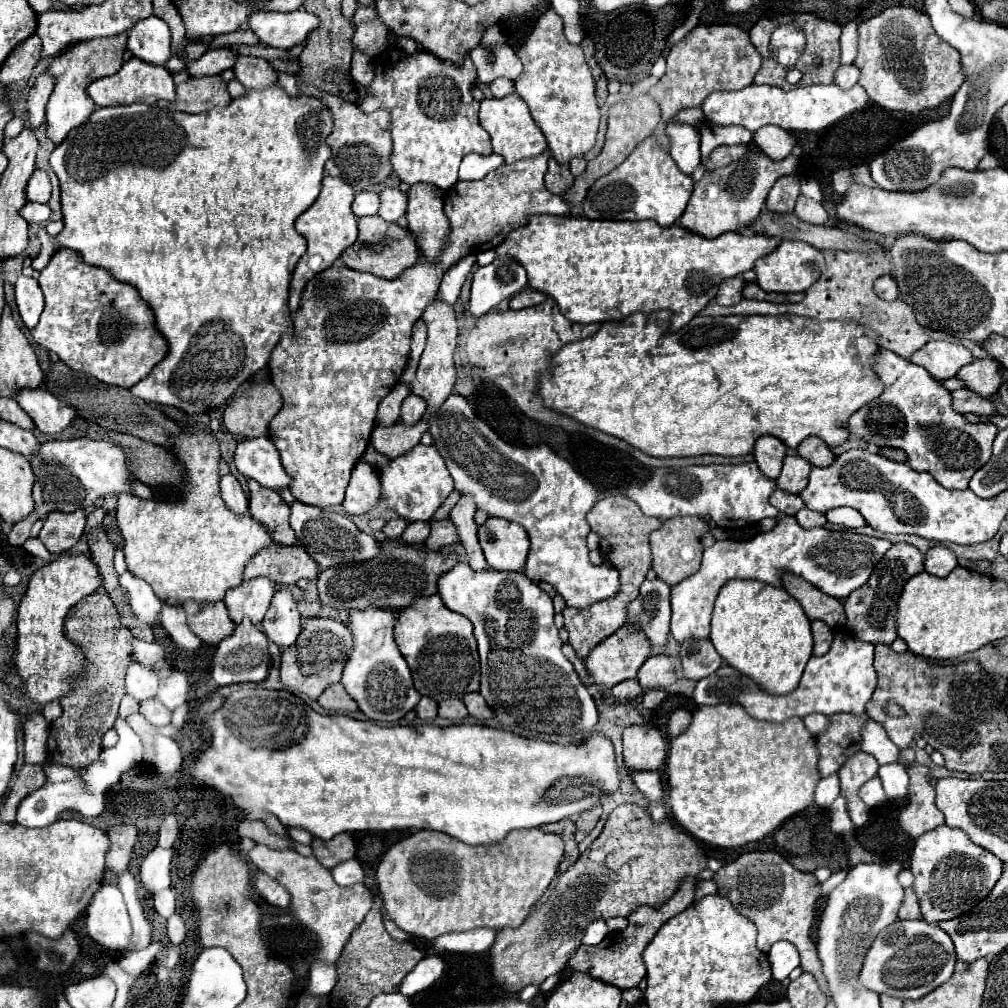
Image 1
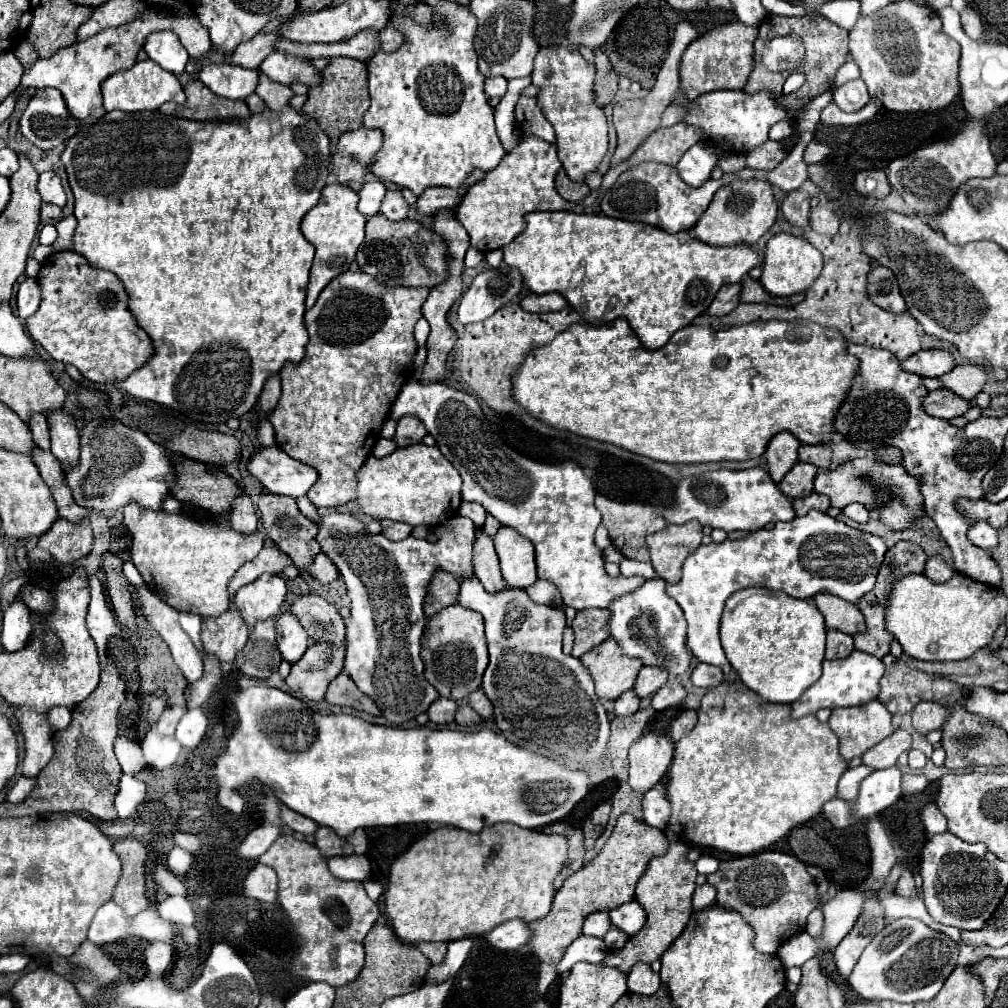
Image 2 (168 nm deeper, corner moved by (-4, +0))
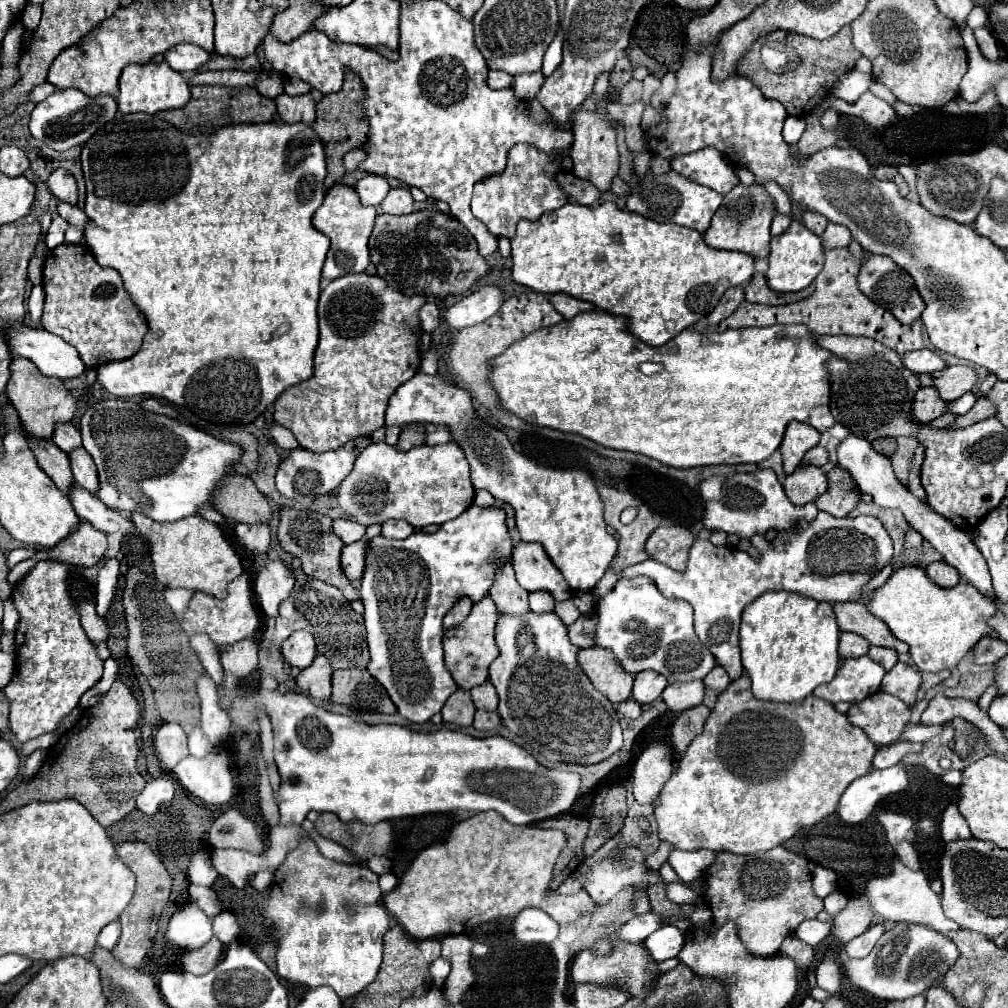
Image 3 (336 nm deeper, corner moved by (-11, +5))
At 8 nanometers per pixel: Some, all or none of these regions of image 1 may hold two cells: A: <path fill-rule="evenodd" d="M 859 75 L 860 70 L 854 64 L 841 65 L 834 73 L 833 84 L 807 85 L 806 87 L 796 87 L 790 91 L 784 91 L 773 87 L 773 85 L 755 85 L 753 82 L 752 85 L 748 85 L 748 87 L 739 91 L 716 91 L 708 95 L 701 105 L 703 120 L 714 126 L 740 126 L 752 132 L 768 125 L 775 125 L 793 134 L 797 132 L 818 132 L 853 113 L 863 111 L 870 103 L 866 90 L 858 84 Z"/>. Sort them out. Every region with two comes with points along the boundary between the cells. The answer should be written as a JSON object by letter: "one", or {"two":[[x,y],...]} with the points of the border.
{"A":{"two":[[833,84],[837,84],[842,89],[847,89],[857,84]]}}

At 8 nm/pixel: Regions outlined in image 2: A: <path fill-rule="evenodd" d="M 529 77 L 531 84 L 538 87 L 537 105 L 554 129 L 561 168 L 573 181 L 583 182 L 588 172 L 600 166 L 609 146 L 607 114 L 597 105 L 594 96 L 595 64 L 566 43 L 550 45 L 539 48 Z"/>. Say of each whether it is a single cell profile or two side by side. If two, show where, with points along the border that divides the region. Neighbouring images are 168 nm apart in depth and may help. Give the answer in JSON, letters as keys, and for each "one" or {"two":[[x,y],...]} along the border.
{"A":"one"}

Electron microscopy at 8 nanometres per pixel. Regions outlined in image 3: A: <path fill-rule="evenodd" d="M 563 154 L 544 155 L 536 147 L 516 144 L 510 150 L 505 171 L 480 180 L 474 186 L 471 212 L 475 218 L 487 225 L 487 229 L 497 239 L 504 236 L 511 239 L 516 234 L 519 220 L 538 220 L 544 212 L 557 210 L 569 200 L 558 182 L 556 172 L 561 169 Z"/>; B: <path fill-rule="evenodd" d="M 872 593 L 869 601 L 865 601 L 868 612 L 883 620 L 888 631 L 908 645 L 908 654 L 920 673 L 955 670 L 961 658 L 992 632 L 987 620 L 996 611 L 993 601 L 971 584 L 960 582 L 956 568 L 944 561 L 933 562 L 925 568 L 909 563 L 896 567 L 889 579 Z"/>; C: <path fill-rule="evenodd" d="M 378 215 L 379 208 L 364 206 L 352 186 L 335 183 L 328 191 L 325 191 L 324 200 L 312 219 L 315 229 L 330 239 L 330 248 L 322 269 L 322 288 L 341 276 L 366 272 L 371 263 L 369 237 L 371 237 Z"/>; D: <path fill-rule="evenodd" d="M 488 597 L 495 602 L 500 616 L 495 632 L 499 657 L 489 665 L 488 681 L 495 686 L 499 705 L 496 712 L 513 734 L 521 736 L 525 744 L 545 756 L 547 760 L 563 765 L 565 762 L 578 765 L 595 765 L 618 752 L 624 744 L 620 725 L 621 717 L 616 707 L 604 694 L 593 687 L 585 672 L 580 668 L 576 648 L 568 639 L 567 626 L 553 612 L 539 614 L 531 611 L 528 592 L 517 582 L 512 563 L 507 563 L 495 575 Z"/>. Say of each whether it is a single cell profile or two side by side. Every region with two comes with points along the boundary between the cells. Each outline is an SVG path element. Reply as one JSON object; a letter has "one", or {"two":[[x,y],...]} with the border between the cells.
{"A":"one","B":{"two":[[925,568],[926,575],[940,587],[952,587],[960,583]]},"C":"one","D":{"two":[[530,610],[521,618],[501,614]]}}

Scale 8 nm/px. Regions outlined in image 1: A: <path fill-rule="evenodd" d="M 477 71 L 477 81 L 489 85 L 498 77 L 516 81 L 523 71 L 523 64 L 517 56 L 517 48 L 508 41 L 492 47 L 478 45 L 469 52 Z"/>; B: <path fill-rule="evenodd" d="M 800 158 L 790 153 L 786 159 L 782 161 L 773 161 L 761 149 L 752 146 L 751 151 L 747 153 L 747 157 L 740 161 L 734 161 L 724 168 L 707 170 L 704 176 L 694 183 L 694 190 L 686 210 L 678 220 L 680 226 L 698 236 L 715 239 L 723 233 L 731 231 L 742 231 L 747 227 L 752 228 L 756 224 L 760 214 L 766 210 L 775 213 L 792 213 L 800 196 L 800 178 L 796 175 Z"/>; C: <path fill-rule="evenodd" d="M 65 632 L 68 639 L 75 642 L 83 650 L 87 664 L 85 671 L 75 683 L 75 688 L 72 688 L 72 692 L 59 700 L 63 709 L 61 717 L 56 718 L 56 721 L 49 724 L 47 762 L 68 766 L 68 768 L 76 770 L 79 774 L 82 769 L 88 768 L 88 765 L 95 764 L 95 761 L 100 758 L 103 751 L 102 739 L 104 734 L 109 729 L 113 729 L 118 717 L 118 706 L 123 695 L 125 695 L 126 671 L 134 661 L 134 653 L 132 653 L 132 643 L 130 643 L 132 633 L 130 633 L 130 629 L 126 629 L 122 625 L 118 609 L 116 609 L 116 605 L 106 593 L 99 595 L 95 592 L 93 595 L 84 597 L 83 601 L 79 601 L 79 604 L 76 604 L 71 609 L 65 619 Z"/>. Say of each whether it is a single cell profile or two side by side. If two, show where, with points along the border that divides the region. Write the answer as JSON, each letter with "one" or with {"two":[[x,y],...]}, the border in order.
{"A":"one","B":{"two":[[795,174],[785,174],[773,184],[765,198],[764,207],[766,209]]},"C":"one"}

